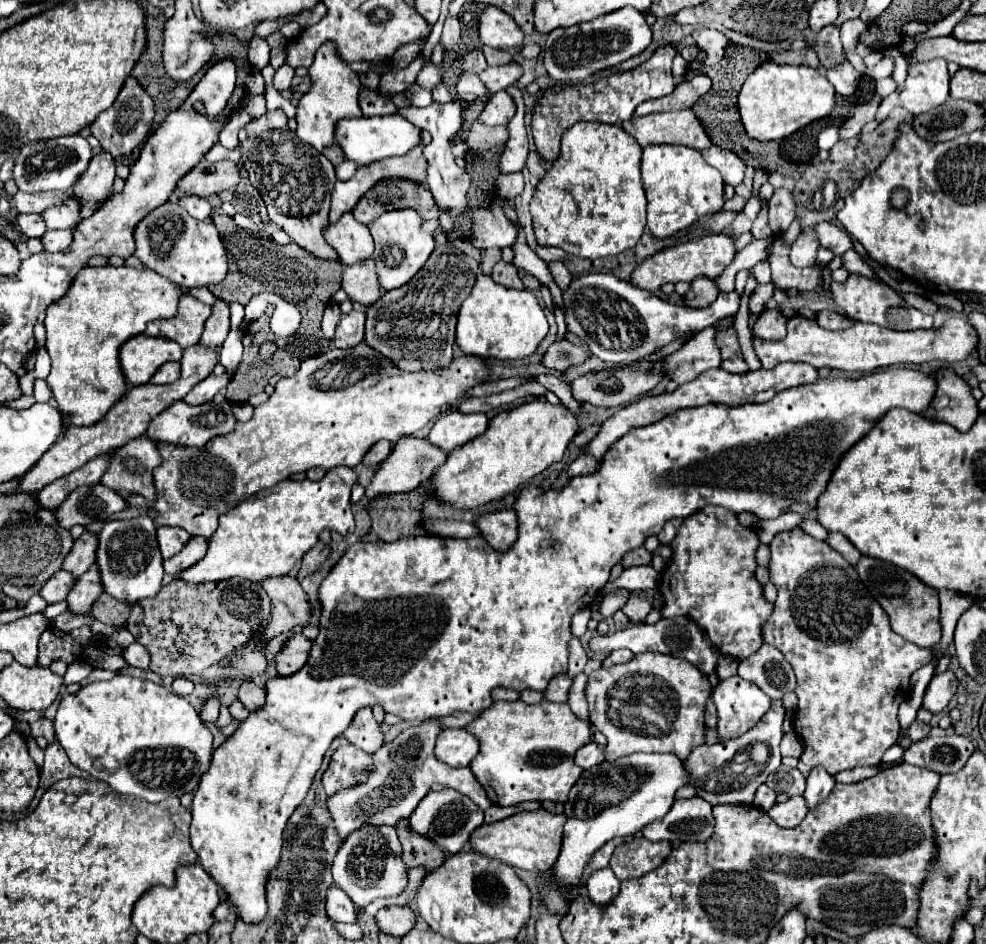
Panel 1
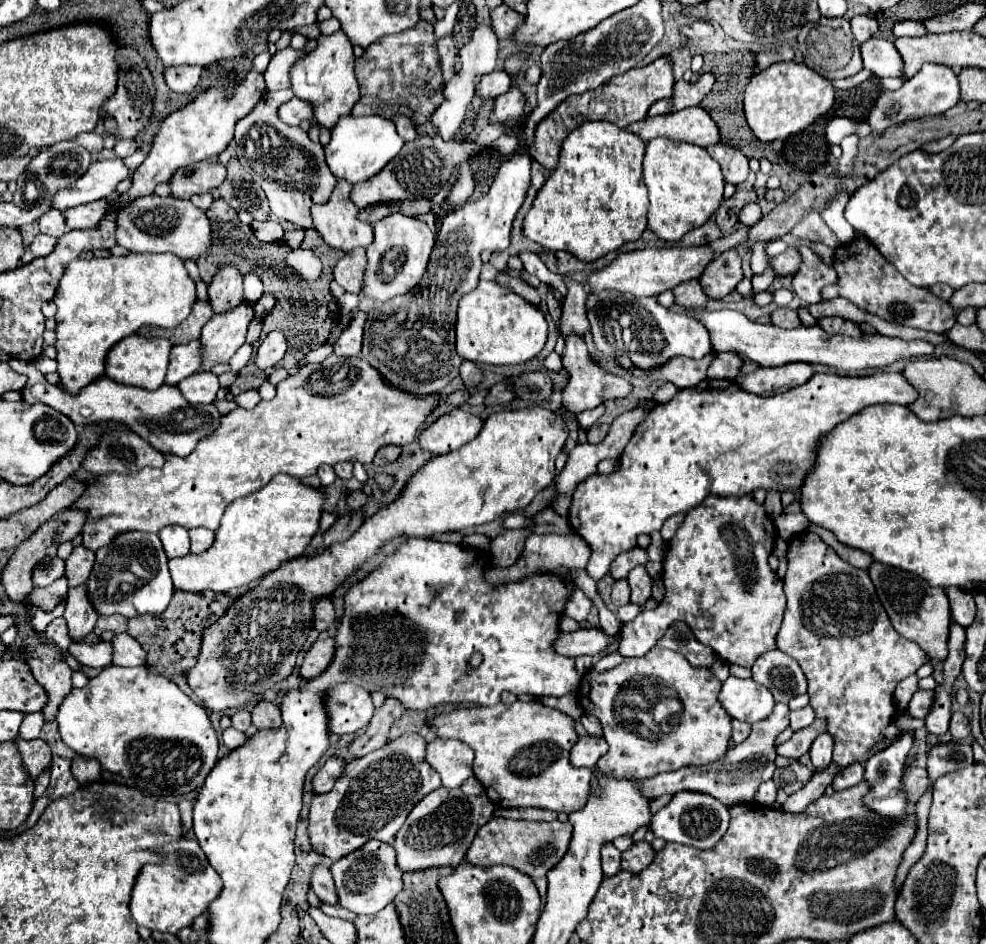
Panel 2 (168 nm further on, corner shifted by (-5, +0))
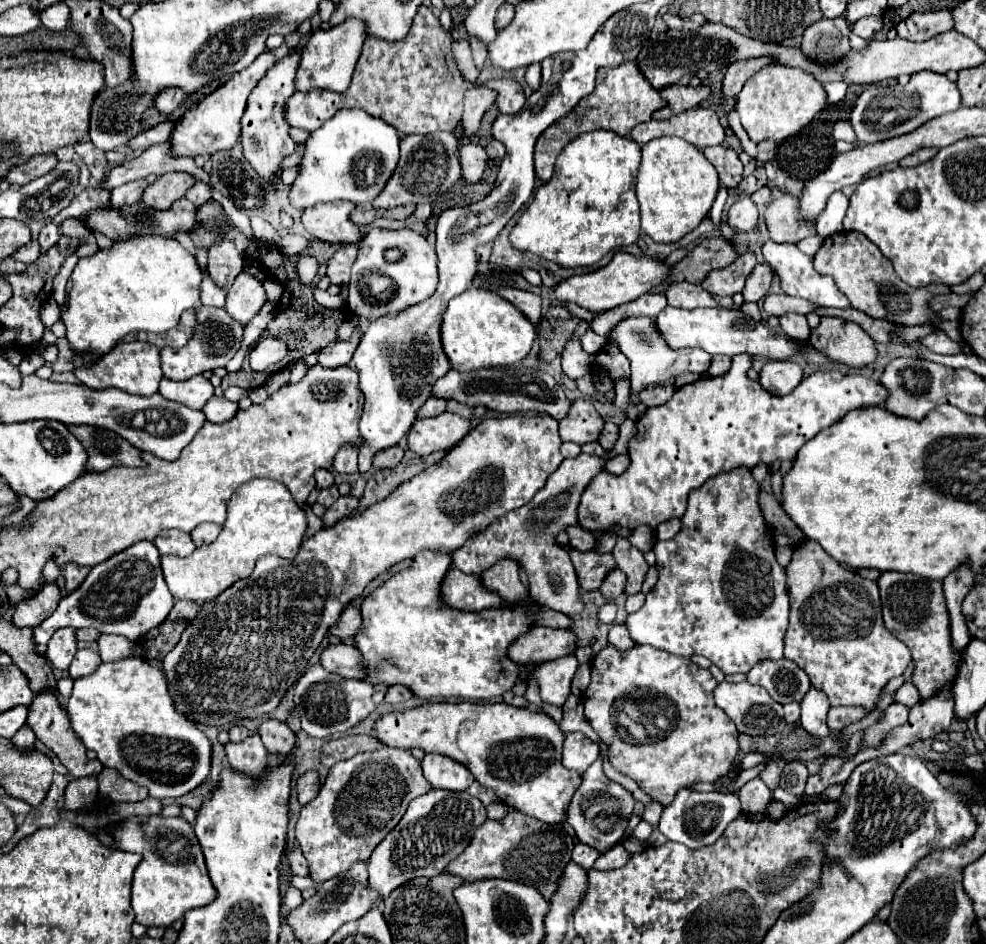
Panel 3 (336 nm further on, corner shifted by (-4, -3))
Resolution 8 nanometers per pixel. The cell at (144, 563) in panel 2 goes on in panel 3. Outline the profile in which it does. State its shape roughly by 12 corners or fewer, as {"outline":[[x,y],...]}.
{"outline":[[159,550],[93,566],[33,628],[95,628],[139,640],[173,608]]}

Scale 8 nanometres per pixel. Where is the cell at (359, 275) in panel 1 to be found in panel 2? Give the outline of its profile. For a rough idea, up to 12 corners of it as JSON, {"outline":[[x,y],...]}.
{"outline":[[348,251],[334,267],[334,281],[358,295],[366,251]]}

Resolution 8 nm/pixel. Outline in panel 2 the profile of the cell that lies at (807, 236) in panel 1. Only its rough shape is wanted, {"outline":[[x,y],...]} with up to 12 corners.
{"outline":[[790,247],[772,257],[776,275],[792,275],[800,265],[798,249]]}

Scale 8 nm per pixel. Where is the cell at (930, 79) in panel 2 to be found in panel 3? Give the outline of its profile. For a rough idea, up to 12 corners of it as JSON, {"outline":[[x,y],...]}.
{"outline":[[923,70],[865,88],[851,110],[861,144],[961,108],[957,84]]}

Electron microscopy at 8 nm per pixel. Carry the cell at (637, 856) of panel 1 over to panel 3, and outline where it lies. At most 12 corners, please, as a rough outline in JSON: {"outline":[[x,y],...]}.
{"outline":[[623,844],[601,854],[593,868],[623,868],[631,854]]}

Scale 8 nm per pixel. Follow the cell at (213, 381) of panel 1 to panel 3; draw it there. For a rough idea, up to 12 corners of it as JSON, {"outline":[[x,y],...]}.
{"outline":[[205,376],[163,378],[159,394],[193,410],[213,398]]}

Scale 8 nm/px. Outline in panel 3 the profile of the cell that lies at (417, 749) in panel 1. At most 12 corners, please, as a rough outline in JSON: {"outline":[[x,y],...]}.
{"outline":[[385,746],[335,764],[297,844],[325,882],[369,860],[421,762]]}

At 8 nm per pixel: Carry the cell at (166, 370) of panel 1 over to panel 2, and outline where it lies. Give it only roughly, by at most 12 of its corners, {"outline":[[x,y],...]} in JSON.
{"outline":[[202,343],[174,345],[166,383],[200,371]]}

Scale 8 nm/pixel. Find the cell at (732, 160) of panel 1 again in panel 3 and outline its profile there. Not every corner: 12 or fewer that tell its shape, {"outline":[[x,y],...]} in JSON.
{"outline":[[733,148],[703,150],[719,172],[721,186],[735,188],[743,178],[743,164]]}

